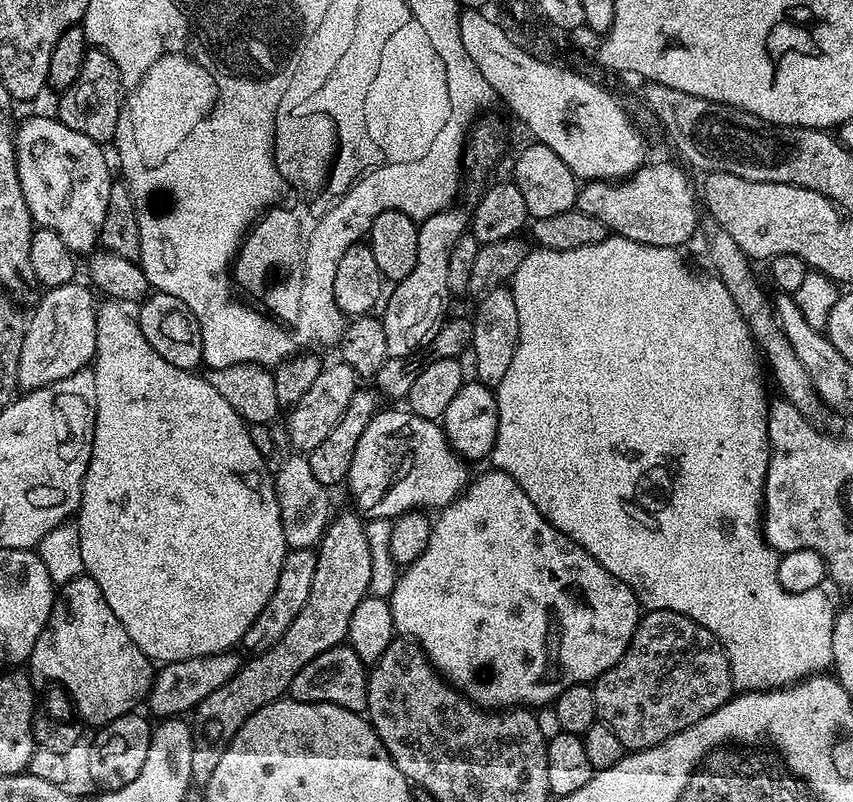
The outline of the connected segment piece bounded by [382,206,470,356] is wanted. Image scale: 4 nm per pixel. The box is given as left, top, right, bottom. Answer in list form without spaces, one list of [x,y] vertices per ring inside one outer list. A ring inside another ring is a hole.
[[[459,206],[441,210],[418,224],[418,262],[406,278],[395,281],[392,293],[387,293],[383,301],[384,316],[382,323],[386,330],[386,350],[389,356],[411,356],[419,353],[420,347],[431,345],[438,334],[440,325],[446,319],[444,311],[448,308],[450,293],[447,269],[450,267],[450,250],[454,242],[469,231],[470,216]],[[388,300],[388,301],[387,301]]]

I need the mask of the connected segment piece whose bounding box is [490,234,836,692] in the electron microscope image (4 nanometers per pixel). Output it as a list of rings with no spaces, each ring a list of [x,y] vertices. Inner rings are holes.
[[[609,234],[609,236],[607,236],[607,238],[605,238],[605,239],[604,239],[604,242],[594,242],[594,243],[593,243],[593,244],[591,244],[591,245],[590,245],[590,246],[578,246],[578,250],[550,250],[550,249],[549,249],[549,248],[541,248],[541,247],[539,247],[539,246],[536,246],[536,247],[533,247],[533,248],[532,248],[532,249],[531,249],[531,251],[529,251],[529,253],[528,253],[528,256],[527,256],[527,258],[525,258],[525,260],[524,260],[524,261],[523,261],[523,262],[522,262],[522,266],[518,266],[518,270],[517,270],[517,271],[516,271],[516,273],[515,273],[515,274],[514,274],[514,275],[512,275],[512,279],[511,279],[511,281],[510,281],[510,291],[511,291],[511,293],[512,293],[512,297],[513,297],[513,298],[514,298],[514,306],[518,306],[518,346],[517,346],[517,347],[516,347],[516,349],[515,349],[515,350],[514,350],[514,362],[510,362],[510,370],[506,370],[506,378],[502,378],[502,382],[501,382],[501,383],[500,383],[500,384],[497,384],[497,385],[495,385],[495,388],[494,388],[494,391],[495,391],[495,394],[496,394],[496,405],[497,405],[497,406],[498,406],[498,434],[497,434],[497,435],[496,435],[496,441],[495,441],[495,442],[494,442],[494,446],[493,446],[493,447],[492,447],[492,455],[491,455],[491,457],[490,457],[490,464],[491,464],[491,467],[492,467],[492,468],[493,468],[493,469],[496,469],[496,470],[499,470],[499,471],[501,471],[501,472],[505,472],[505,473],[506,473],[506,474],[510,474],[510,478],[514,478],[514,482],[518,482],[518,486],[522,486],[522,490],[526,490],[526,498],[530,498],[530,502],[534,502],[534,506],[538,506],[538,510],[539,510],[539,511],[540,511],[540,513],[542,513],[542,514],[543,514],[543,515],[544,515],[544,516],[545,516],[545,518],[546,518],[546,519],[547,519],[547,520],[549,520],[549,521],[550,521],[550,522],[551,522],[551,523],[552,523],[552,525],[554,525],[554,527],[555,527],[555,528],[557,528],[557,529],[558,529],[558,531],[560,531],[560,532],[561,532],[561,533],[562,533],[562,534],[566,534],[566,535],[567,535],[567,536],[569,536],[569,538],[571,538],[571,540],[572,540],[572,541],[574,541],[574,543],[576,543],[576,544],[580,544],[580,545],[581,545],[581,546],[582,546],[582,550],[586,550],[586,554],[590,554],[590,555],[591,555],[591,556],[593,556],[593,558],[594,558],[594,559],[595,559],[595,560],[596,560],[596,561],[598,561],[598,562],[599,562],[599,563],[600,563],[600,564],[601,564],[601,565],[602,565],[602,566],[603,566],[603,568],[604,568],[604,569],[605,569],[605,570],[606,570],[606,571],[607,571],[607,572],[609,572],[609,573],[610,573],[610,574],[614,574],[614,578],[618,578],[618,579],[619,579],[619,580],[620,580],[620,581],[621,581],[621,582],[622,582],[622,583],[623,583],[623,584],[625,584],[625,586],[626,586],[626,587],[628,587],[628,588],[629,588],[629,590],[630,590],[630,591],[631,591],[631,592],[633,592],[633,594],[635,594],[635,596],[636,596],[636,599],[637,599],[637,600],[639,600],[639,601],[640,601],[640,603],[641,603],[641,605],[643,605],[643,607],[644,607],[644,608],[645,608],[645,609],[648,609],[648,610],[674,610],[674,611],[675,611],[675,612],[677,612],[677,613],[678,613],[678,614],[686,614],[686,618],[690,618],[690,619],[691,619],[691,620],[693,620],[693,621],[694,621],[694,622],[698,622],[698,623],[699,623],[699,624],[701,624],[701,625],[702,625],[702,626],[706,626],[706,630],[710,630],[710,634],[714,634],[714,635],[715,635],[715,636],[717,636],[717,638],[719,638],[719,640],[720,640],[720,644],[721,644],[721,645],[722,645],[722,647],[724,647],[724,652],[725,652],[725,653],[726,653],[726,654],[727,654],[727,656],[728,656],[728,661],[729,661],[729,662],[730,662],[730,670],[731,670],[731,671],[732,671],[732,687],[733,687],[733,689],[736,689],[736,690],[739,690],[739,691],[740,691],[740,692],[766,692],[766,691],[769,691],[769,690],[771,690],[771,689],[773,689],[773,688],[786,688],[786,687],[789,687],[789,686],[791,686],[791,685],[793,685],[793,684],[795,684],[795,683],[797,683],[797,682],[799,682],[799,681],[801,681],[801,680],[807,680],[807,679],[808,679],[808,677],[809,677],[809,676],[814,676],[814,675],[817,675],[817,674],[824,674],[824,673],[827,673],[827,672],[828,672],[828,671],[829,671],[829,669],[831,669],[831,668],[832,668],[832,667],[833,667],[833,662],[832,662],[832,643],[833,643],[833,642],[834,642],[834,622],[835,622],[835,621],[836,621],[836,612],[835,612],[835,611],[832,611],[832,610],[830,610],[830,612],[828,612],[828,608],[827,608],[827,606],[826,606],[826,605],[824,605],[824,604],[811,604],[811,602],[810,602],[810,601],[808,601],[808,600],[811,600],[811,599],[813,599],[813,598],[814,598],[814,597],[815,597],[815,594],[816,594],[816,592],[814,592],[814,591],[812,591],[812,590],[806,590],[806,591],[805,591],[805,592],[803,592],[803,595],[800,595],[800,594],[784,594],[784,593],[785,593],[785,591],[784,591],[784,587],[782,587],[782,586],[781,586],[781,584],[780,584],[780,583],[779,583],[779,582],[778,582],[778,566],[779,566],[779,565],[780,565],[780,556],[779,556],[779,555],[778,555],[778,554],[777,554],[777,552],[775,552],[775,551],[774,551],[774,549],[773,549],[773,548],[772,548],[772,547],[770,547],[770,546],[769,546],[769,544],[768,544],[768,543],[767,543],[767,542],[766,542],[766,541],[764,541],[764,534],[763,534],[763,531],[762,531],[762,505],[763,505],[763,502],[764,502],[764,479],[765,479],[765,478],[766,478],[766,470],[767,470],[767,469],[768,469],[768,457],[769,457],[769,455],[770,455],[770,449],[769,449],[769,447],[768,447],[768,410],[769,410],[769,407],[770,407],[770,396],[767,396],[767,394],[766,394],[766,393],[764,393],[764,380],[763,380],[763,378],[762,378],[762,377],[760,377],[760,364],[761,364],[761,368],[762,368],[762,360],[761,360],[761,357],[760,357],[760,356],[759,356],[759,355],[758,355],[758,349],[757,349],[757,347],[756,347],[756,341],[755,341],[755,340],[753,340],[753,339],[752,339],[752,335],[751,335],[751,334],[750,334],[750,330],[749,330],[749,329],[748,329],[748,327],[747,327],[747,326],[746,326],[746,322],[745,322],[745,321],[744,321],[744,320],[743,320],[743,319],[742,319],[742,318],[741,318],[741,316],[740,316],[740,312],[739,312],[739,311],[738,311],[738,309],[736,309],[736,307],[735,307],[735,306],[734,306],[734,298],[730,298],[730,290],[726,290],[726,286],[722,286],[722,282],[721,282],[721,281],[720,281],[720,278],[719,278],[719,276],[713,276],[713,275],[708,275],[708,274],[703,274],[703,275],[704,275],[704,276],[695,276],[695,274],[694,274],[694,273],[692,273],[692,272],[691,272],[691,270],[690,270],[690,269],[688,269],[688,268],[687,268],[687,266],[686,266],[686,265],[684,265],[684,262],[683,262],[683,260],[682,260],[682,259],[681,259],[681,258],[680,258],[680,256],[679,256],[679,255],[680,255],[680,254],[681,254],[681,253],[680,253],[680,252],[679,252],[679,251],[677,251],[677,249],[674,249],[674,248],[667,248],[667,247],[666,247],[666,246],[646,246],[646,245],[645,245],[645,244],[634,244],[634,243],[631,243],[631,242],[629,242],[629,241],[628,241],[628,239],[626,239],[626,238],[625,238],[625,236],[617,236],[617,235],[615,235],[615,234]]]

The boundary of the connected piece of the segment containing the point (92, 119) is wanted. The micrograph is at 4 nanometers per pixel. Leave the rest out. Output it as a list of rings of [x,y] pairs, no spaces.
[[[89,47],[86,58],[82,58],[82,70],[78,78],[74,78],[74,86],[63,89],[60,100],[58,118],[70,130],[78,130],[78,134],[86,134],[95,144],[104,146],[115,141],[118,118],[126,104],[126,89],[120,81],[120,71],[101,48]]]

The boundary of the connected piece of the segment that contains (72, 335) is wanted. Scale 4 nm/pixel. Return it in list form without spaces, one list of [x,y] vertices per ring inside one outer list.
[[[73,282],[57,288],[49,288],[41,295],[38,303],[31,309],[24,325],[22,355],[18,358],[18,382],[20,388],[31,390],[45,388],[50,382],[58,382],[76,372],[85,371],[96,359],[96,310],[97,297],[87,283]]]

